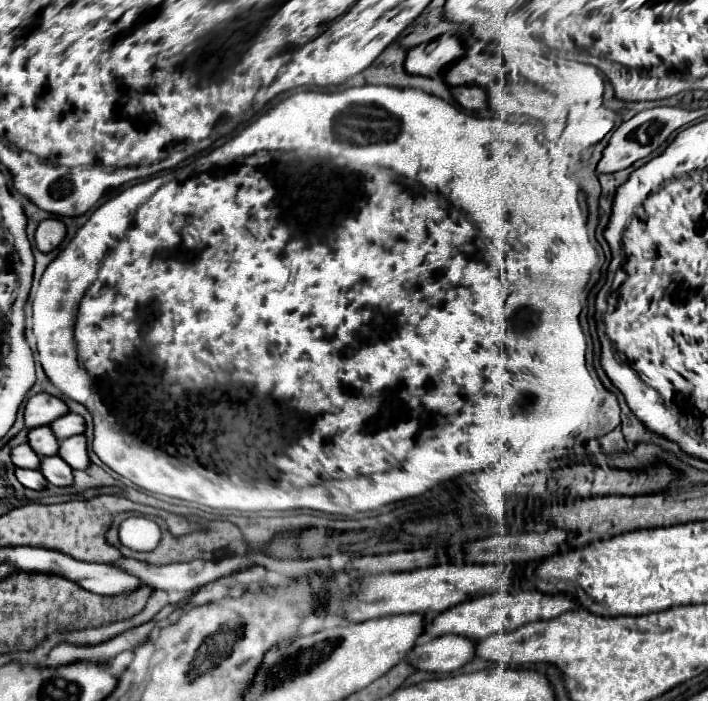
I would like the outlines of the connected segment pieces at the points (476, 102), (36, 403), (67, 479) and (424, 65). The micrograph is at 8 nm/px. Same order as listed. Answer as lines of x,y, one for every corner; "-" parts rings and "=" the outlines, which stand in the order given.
459,86
459,88
451,88
451,96
465,110
483,110
483,108
487,108
487,94
479,86
=
51,394
31,396
25,406
25,426
37,428
41,424
51,424
51,420
57,420
61,414
67,412
69,412
67,404
=
59,456
41,458
41,474
53,486
71,486
71,480
73,480
71,466
67,462
63,462
=
443,34
439,38
433,38
425,44
411,48
407,52
403,66
409,74
431,76
431,74
441,74
449,64
463,58
463,54
467,54
467,50
459,42
459,38

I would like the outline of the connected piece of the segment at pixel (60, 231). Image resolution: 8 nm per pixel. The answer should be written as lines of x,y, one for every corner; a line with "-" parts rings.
49,218
49,220
43,220
39,226
37,226
37,232
35,232
35,244
41,252
51,252
55,250
65,238
65,224
57,218

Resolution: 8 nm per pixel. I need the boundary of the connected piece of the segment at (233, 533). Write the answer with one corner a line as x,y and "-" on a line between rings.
123,512
123,514
117,514
117,516
113,518
111,528
109,528
107,534
105,534
105,536
107,536
107,542
109,542
111,546
119,548
121,554
123,554
125,558
135,558
135,560
143,560
143,562
161,566
161,564
171,564
171,562
191,562
191,560
195,560
195,558
201,558
201,560
207,558
207,560
211,560
213,556
223,554
225,548
227,548
227,552
231,552
231,554
245,554
245,552
247,552
247,544
241,540
239,528
237,528
235,524
231,524
231,522
207,522
207,520
199,520
199,522
203,522
203,524
207,526
207,532
187,534
187,536
183,536
183,538
173,538
173,536
169,534
169,530
167,530
167,524
165,524
161,518
155,518
155,522
159,524
161,534
163,534
163,536
161,536
161,542
159,542
159,548
155,548
155,550
151,550
151,552
135,552
135,550
125,548
125,546
119,542
119,536
117,536
119,524
121,524
125,518
133,516
133,514
135,514
135,512

